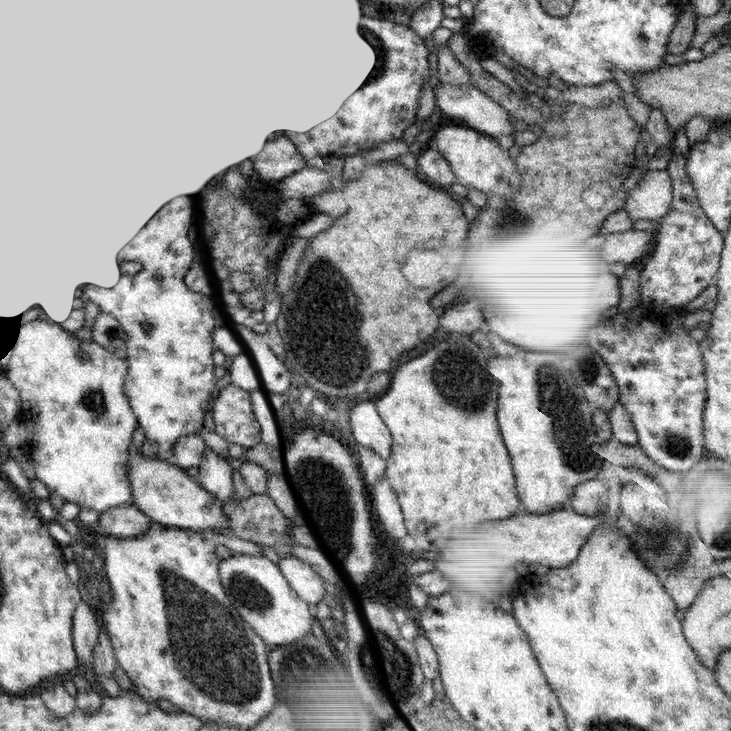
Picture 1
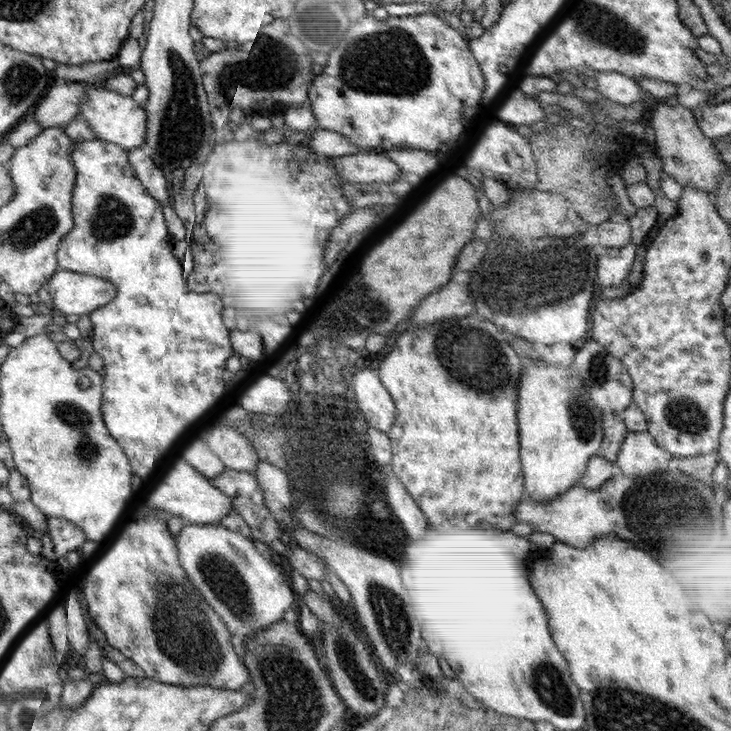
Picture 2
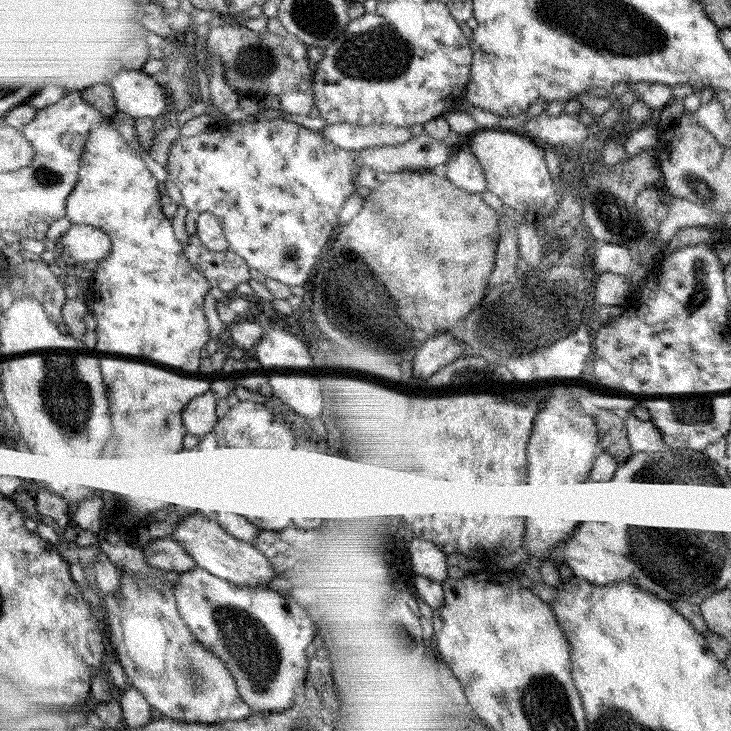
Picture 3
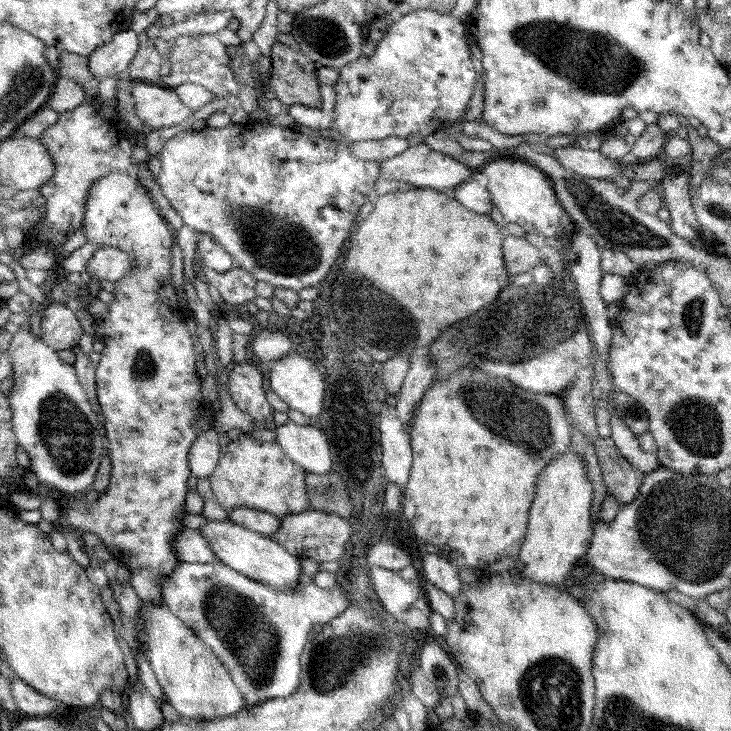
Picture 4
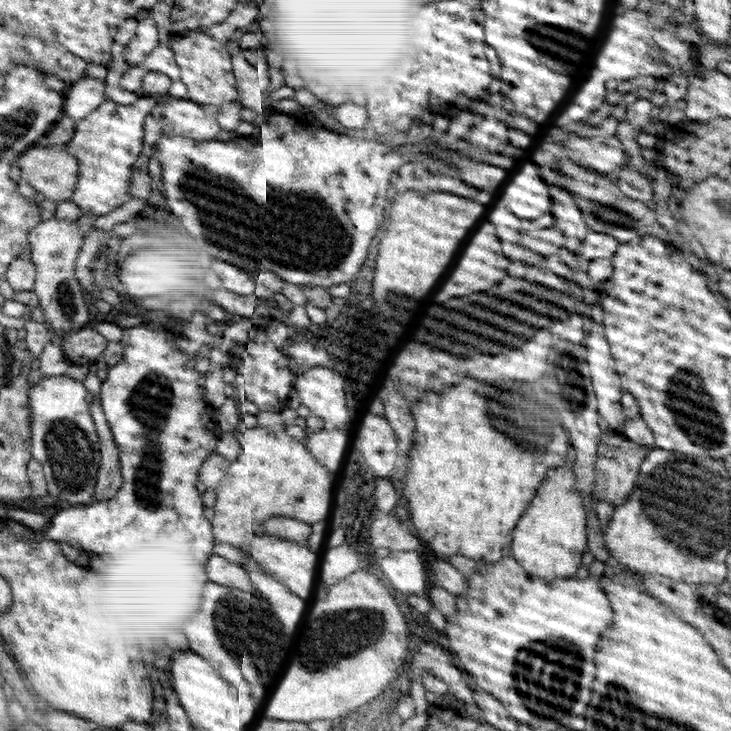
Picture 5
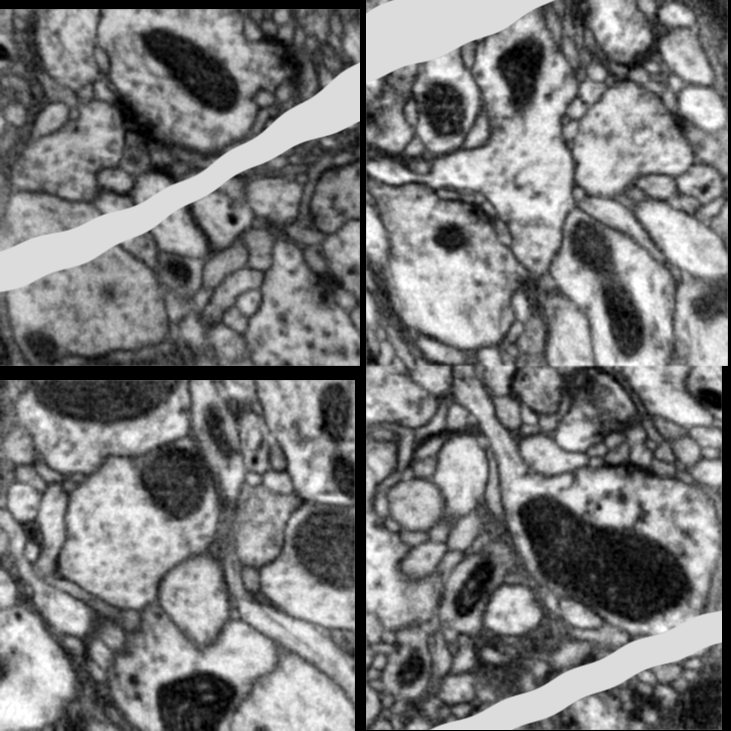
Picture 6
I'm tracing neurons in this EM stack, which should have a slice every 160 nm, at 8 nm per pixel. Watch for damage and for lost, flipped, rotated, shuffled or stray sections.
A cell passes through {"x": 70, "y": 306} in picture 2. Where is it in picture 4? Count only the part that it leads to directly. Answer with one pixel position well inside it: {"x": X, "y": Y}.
{"x": 110, "y": 264}

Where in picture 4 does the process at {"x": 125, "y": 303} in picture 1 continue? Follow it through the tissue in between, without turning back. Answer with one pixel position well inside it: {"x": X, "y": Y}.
{"x": 147, "y": 382}

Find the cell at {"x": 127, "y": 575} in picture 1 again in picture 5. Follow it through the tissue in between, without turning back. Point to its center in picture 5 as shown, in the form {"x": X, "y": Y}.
{"x": 220, "y": 718}

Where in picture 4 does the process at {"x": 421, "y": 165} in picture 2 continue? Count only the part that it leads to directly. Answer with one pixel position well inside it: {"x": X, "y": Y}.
{"x": 369, "y": 150}

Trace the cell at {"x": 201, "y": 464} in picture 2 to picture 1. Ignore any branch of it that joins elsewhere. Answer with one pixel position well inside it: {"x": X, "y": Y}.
{"x": 217, "y": 475}

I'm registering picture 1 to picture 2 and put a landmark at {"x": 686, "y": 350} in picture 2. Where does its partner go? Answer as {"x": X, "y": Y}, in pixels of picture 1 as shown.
{"x": 676, "y": 363}

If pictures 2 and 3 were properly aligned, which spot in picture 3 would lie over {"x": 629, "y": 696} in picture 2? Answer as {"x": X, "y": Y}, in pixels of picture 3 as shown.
{"x": 625, "y": 726}

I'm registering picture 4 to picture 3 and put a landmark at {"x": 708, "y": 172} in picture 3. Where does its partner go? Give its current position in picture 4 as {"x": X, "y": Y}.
{"x": 707, "y": 185}

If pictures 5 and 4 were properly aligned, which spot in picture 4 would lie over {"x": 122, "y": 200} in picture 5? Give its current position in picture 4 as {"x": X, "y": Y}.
{"x": 115, "y": 186}

